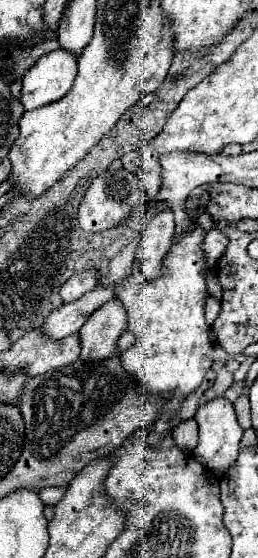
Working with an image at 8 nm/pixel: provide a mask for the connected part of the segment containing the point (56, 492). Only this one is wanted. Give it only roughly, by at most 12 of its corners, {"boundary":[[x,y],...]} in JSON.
{"boundary":[[46,487],[39,497],[46,505],[55,505],[66,487]]}

